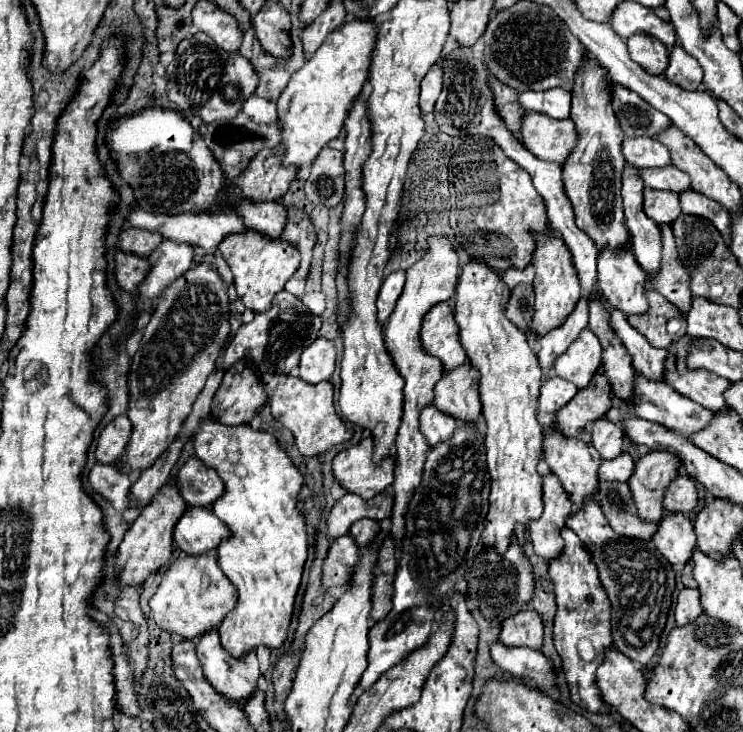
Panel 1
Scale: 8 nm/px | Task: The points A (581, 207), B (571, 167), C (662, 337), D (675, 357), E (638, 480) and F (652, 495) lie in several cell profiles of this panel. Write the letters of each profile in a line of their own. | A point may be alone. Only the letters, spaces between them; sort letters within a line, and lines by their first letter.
A B
C
D
E F

